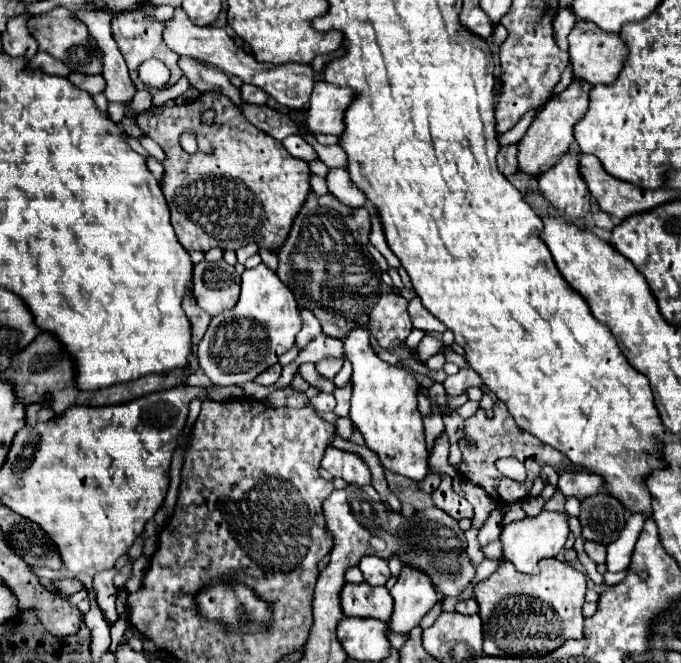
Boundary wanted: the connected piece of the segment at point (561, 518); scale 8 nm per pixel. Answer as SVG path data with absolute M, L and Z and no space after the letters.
M542 510L538 516L534 518L524 518L524 520L518 520L518 522L510 522L504 526L502 534L500 534L500 540L502 540L502 556L498 560L490 560L490 558L484 558L478 566L478 574L476 574L476 580L472 582L464 589L464 592L458 597L445 597L442 601L442 611L452 612L455 610L455 605L458 602L468 600L473 595L473 589L476 582L482 582L484 578L488 578L490 574L494 574L498 570L498 564L502 560L508 560L514 564L514 568L522 574L538 574L540 568L538 568L538 560L542 558L556 558L560 554L560 550L564 548L564 542L566 542L566 536L570 532L568 528L568 514L562 512L546 512Z

